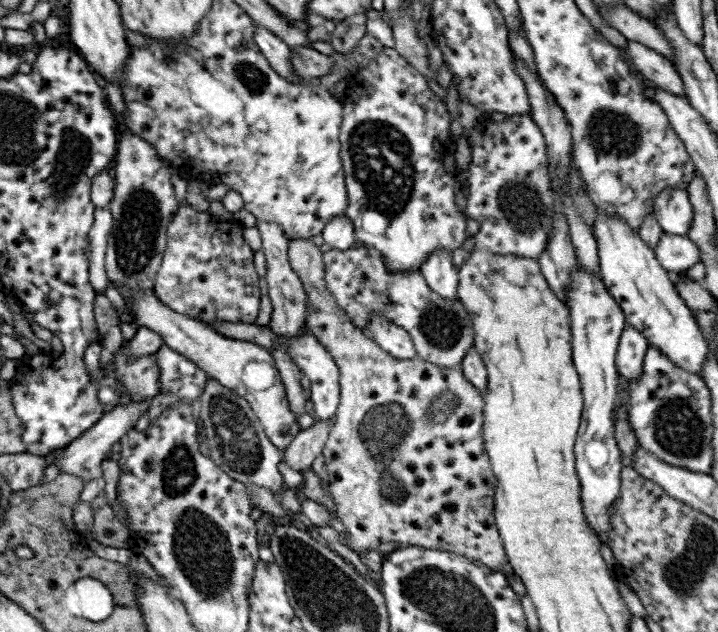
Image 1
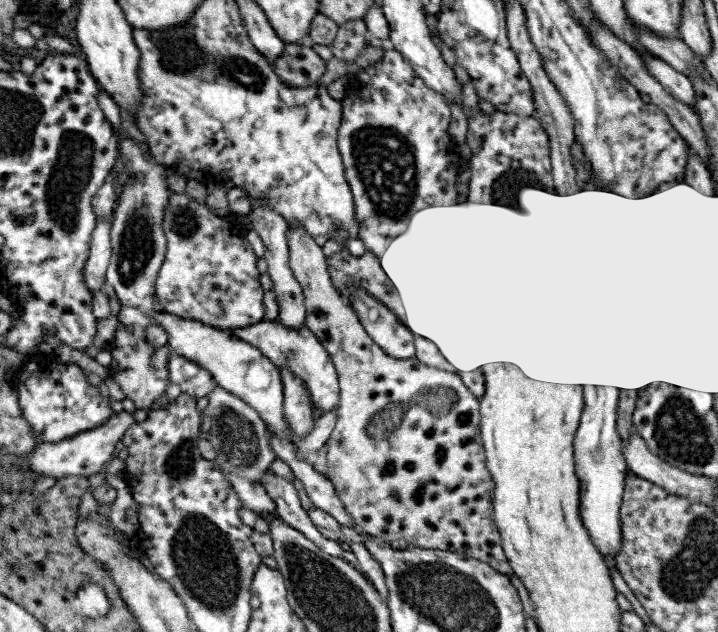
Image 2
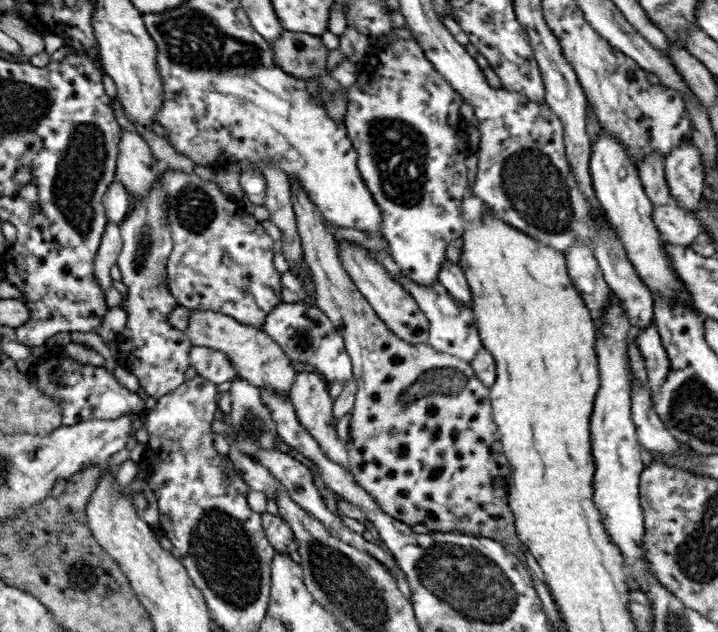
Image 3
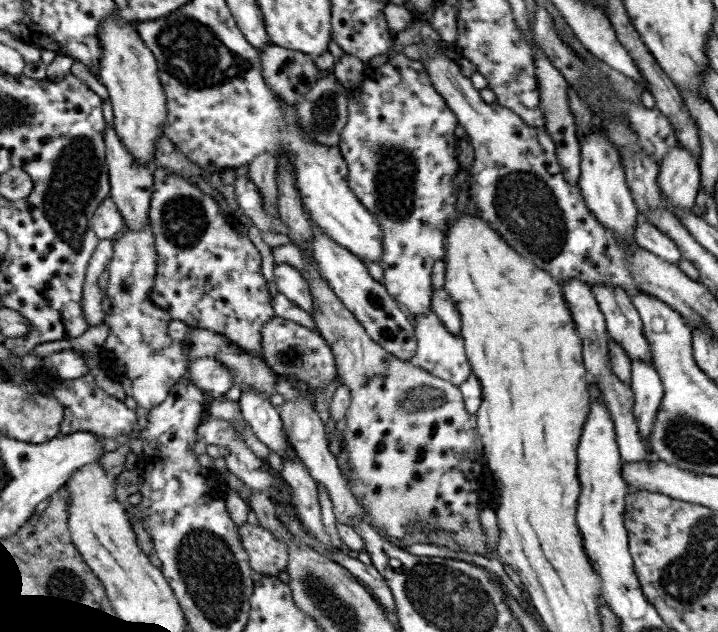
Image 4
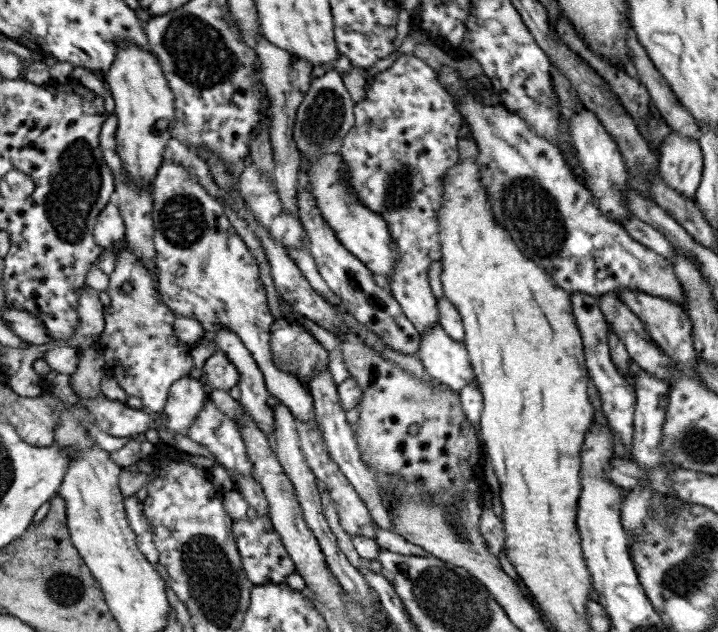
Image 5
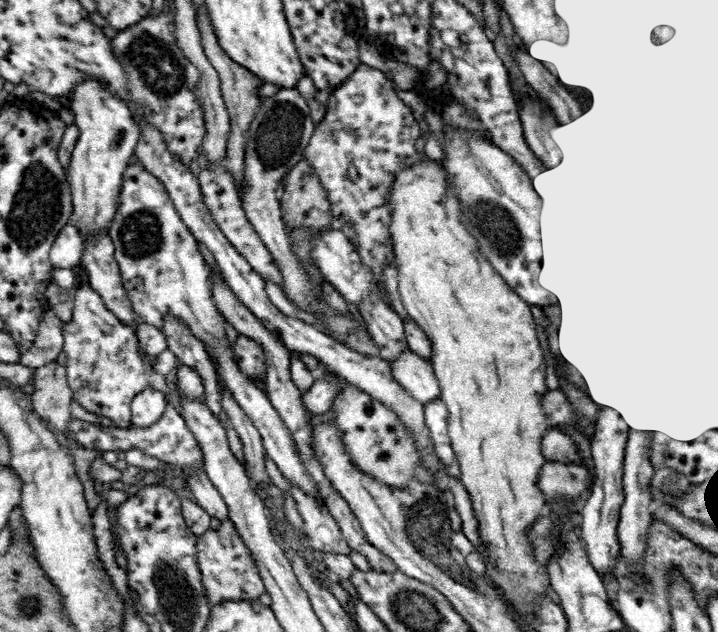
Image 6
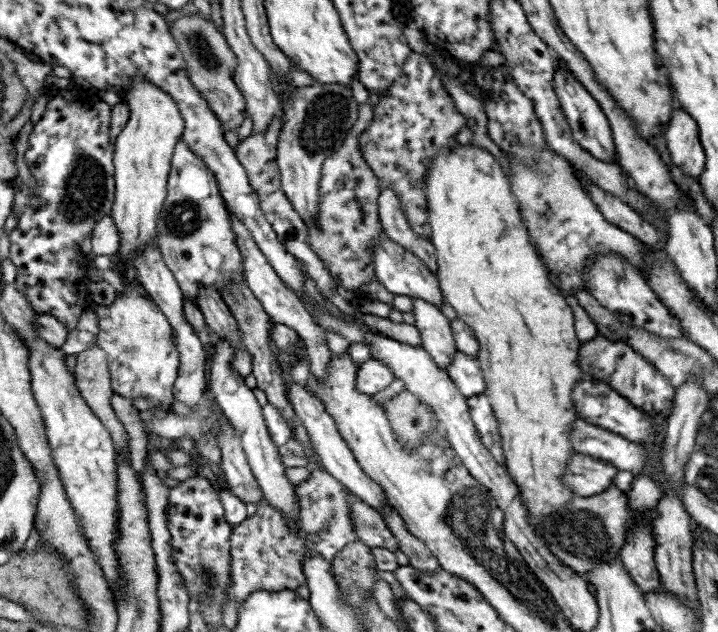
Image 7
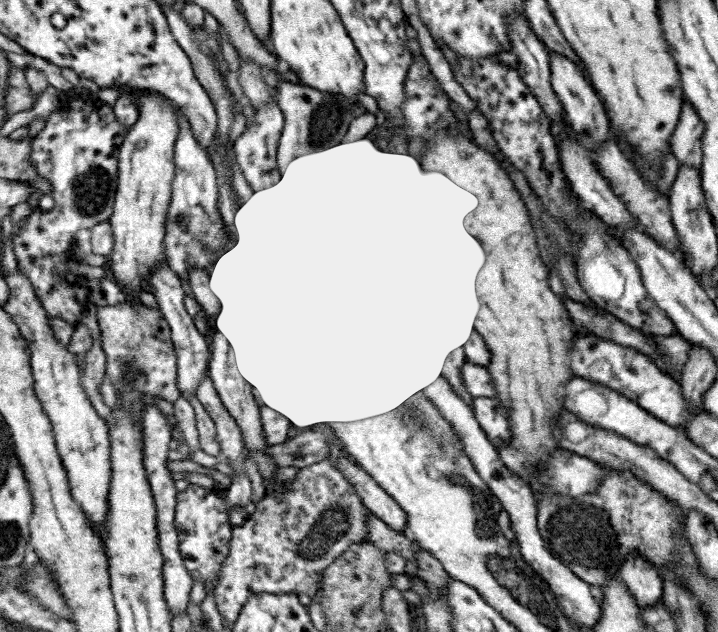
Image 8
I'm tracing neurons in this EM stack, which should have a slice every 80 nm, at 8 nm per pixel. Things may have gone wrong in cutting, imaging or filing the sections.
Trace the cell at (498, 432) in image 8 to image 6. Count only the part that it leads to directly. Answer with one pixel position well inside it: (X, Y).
(434, 412)

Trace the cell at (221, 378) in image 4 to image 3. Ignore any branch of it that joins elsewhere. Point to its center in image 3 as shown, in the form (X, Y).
(208, 363)

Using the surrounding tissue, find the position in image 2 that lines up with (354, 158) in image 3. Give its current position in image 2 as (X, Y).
(345, 173)

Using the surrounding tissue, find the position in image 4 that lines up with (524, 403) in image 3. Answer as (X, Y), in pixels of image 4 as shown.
(510, 421)

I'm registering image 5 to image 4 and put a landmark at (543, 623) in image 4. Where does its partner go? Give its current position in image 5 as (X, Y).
(543, 623)

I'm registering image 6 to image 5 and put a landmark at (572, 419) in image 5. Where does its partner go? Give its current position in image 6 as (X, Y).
(534, 426)

